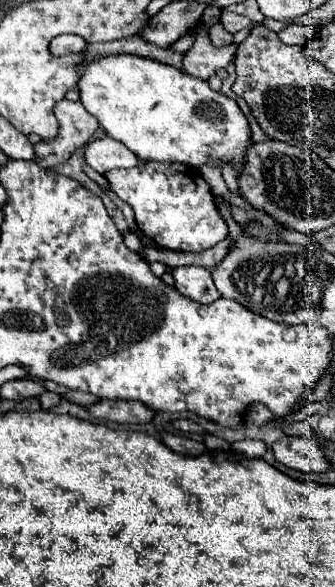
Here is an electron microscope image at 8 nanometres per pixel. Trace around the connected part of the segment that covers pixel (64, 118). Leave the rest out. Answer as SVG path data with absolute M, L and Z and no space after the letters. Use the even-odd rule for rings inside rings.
M59 101L55 105L55 117L59 121L59 133L55 139L35 145L35 163L45 169L63 165L79 147L87 145L99 129L97 119L83 107L81 101Z

